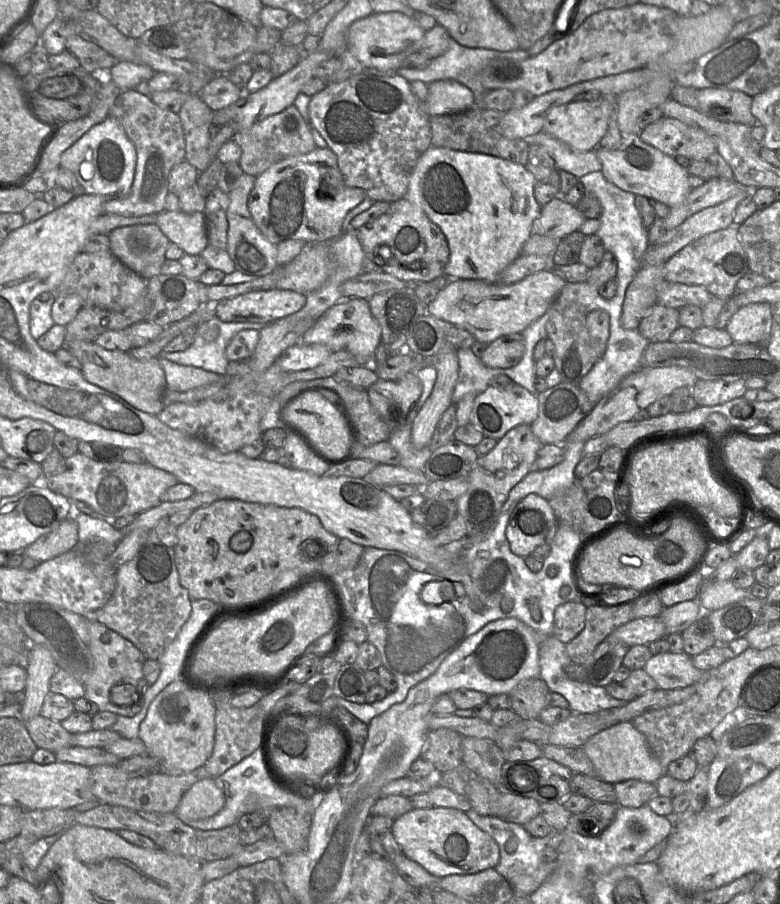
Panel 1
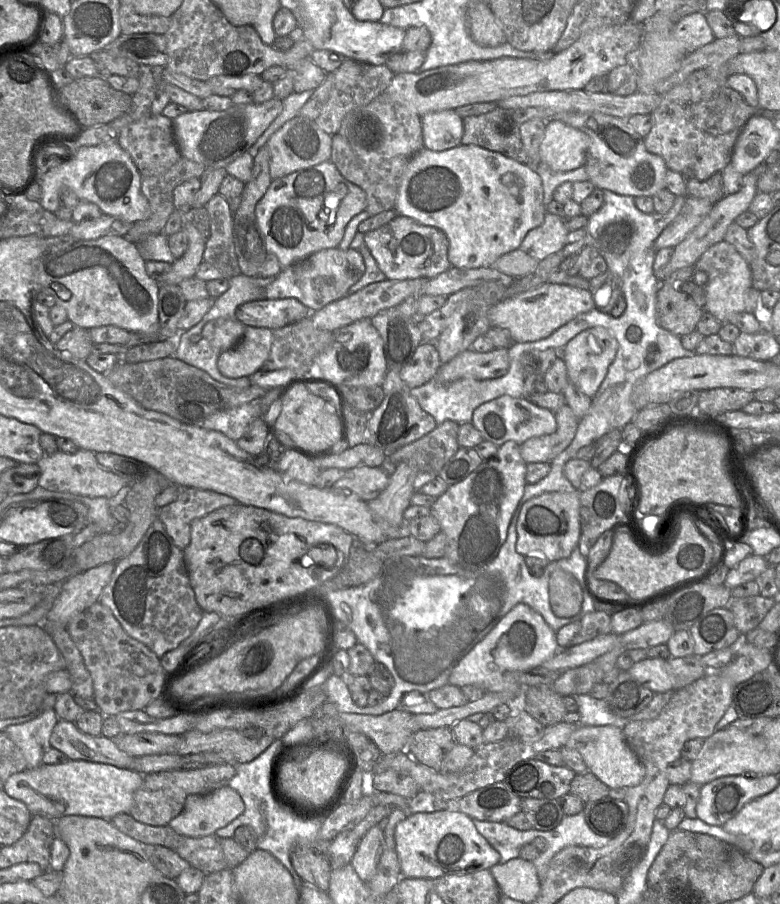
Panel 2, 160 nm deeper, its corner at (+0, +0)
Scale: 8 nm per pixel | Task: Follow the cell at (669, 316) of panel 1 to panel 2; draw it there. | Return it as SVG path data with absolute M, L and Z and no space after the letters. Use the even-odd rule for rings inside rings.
M694 266L679 269L662 281L656 300L656 316L659 326L679 337L694 331L704 313L706 283L706 273L695 270Z

